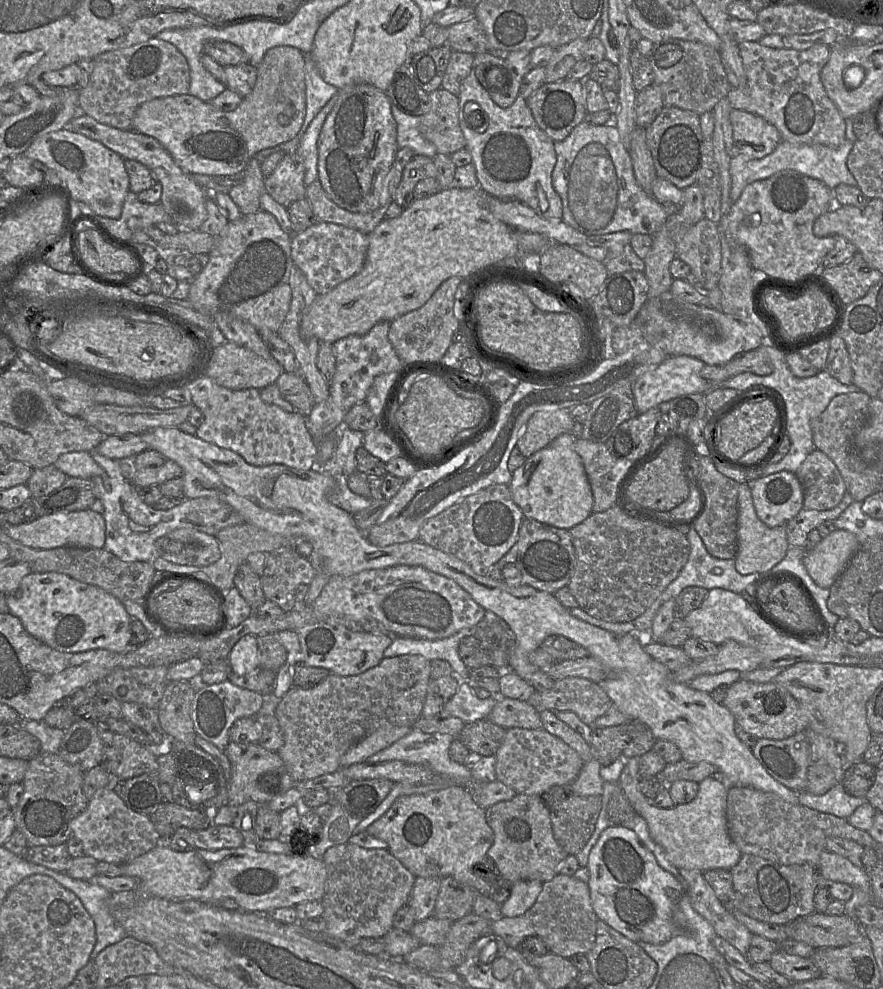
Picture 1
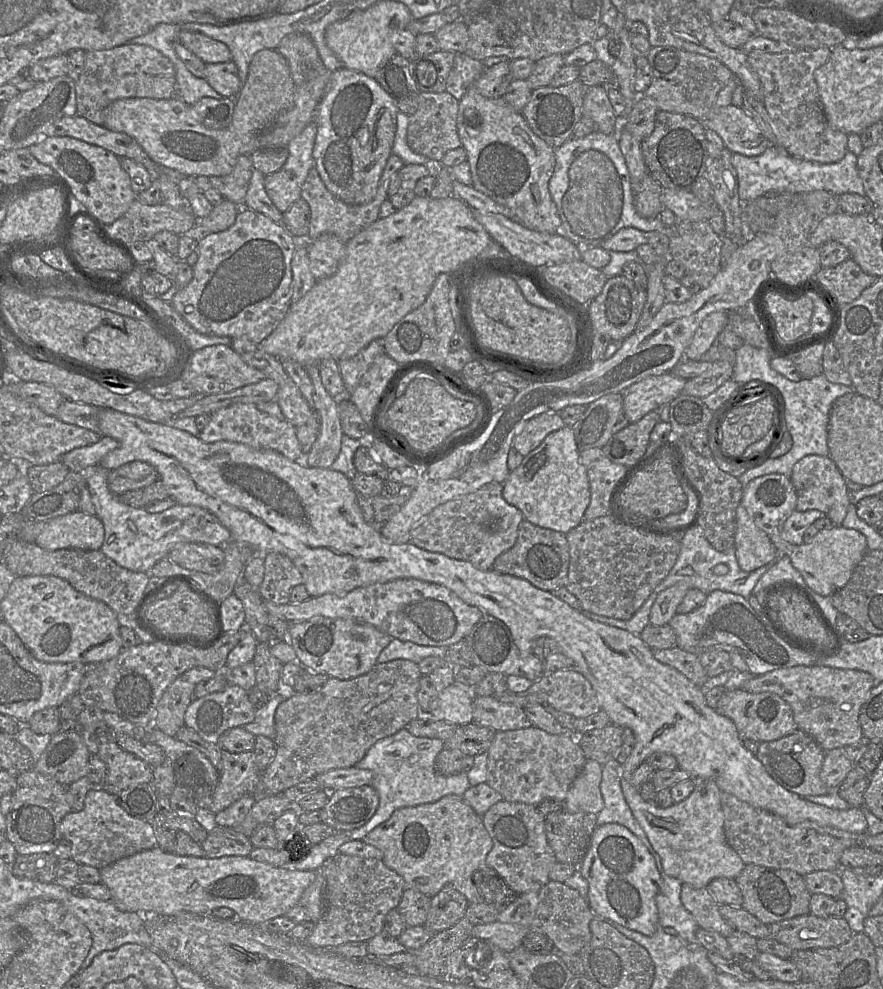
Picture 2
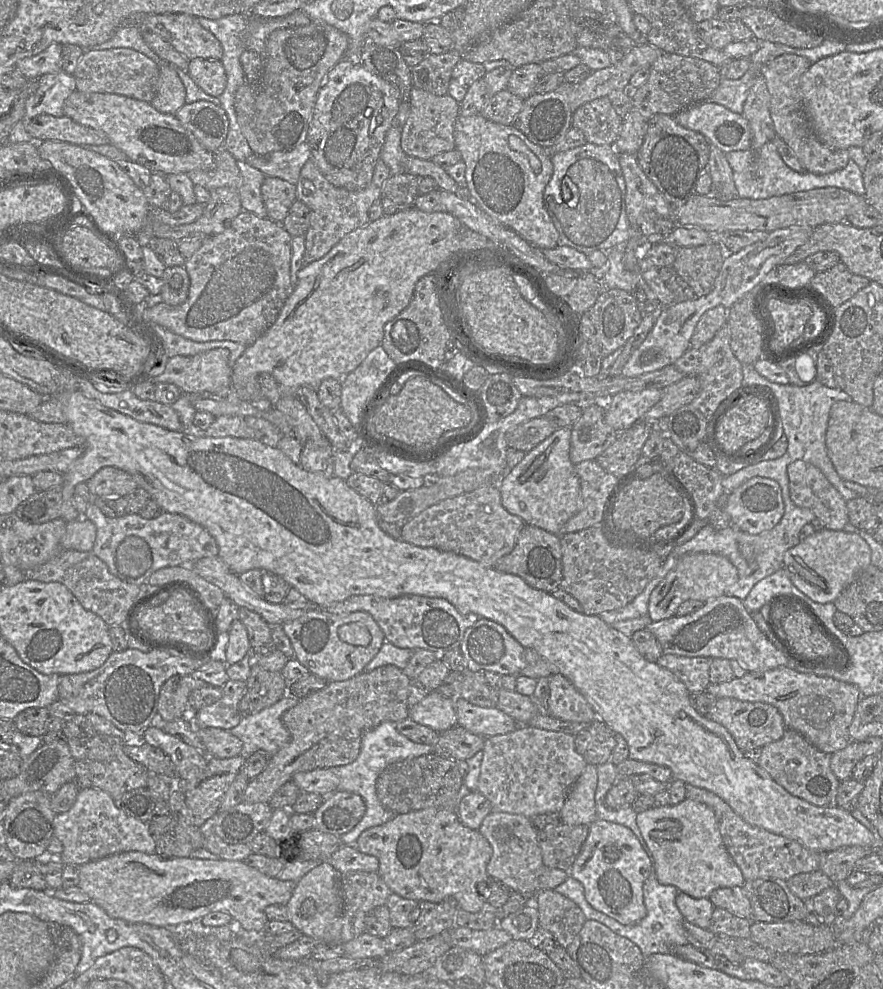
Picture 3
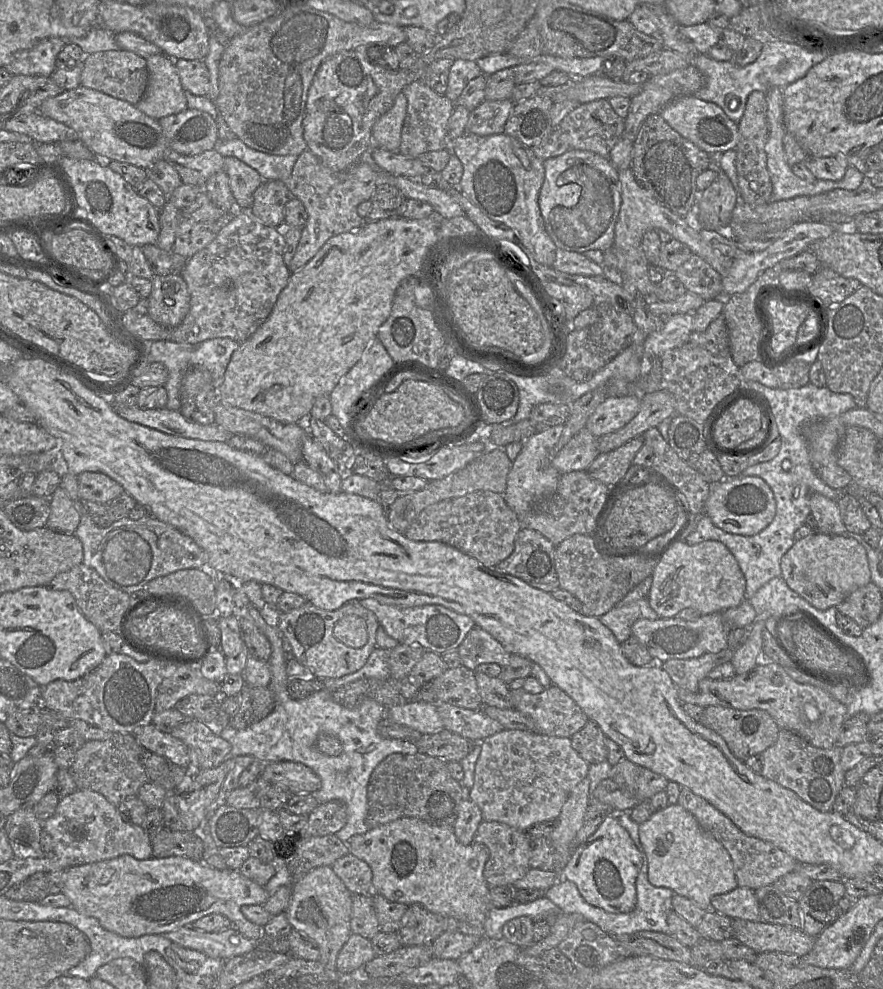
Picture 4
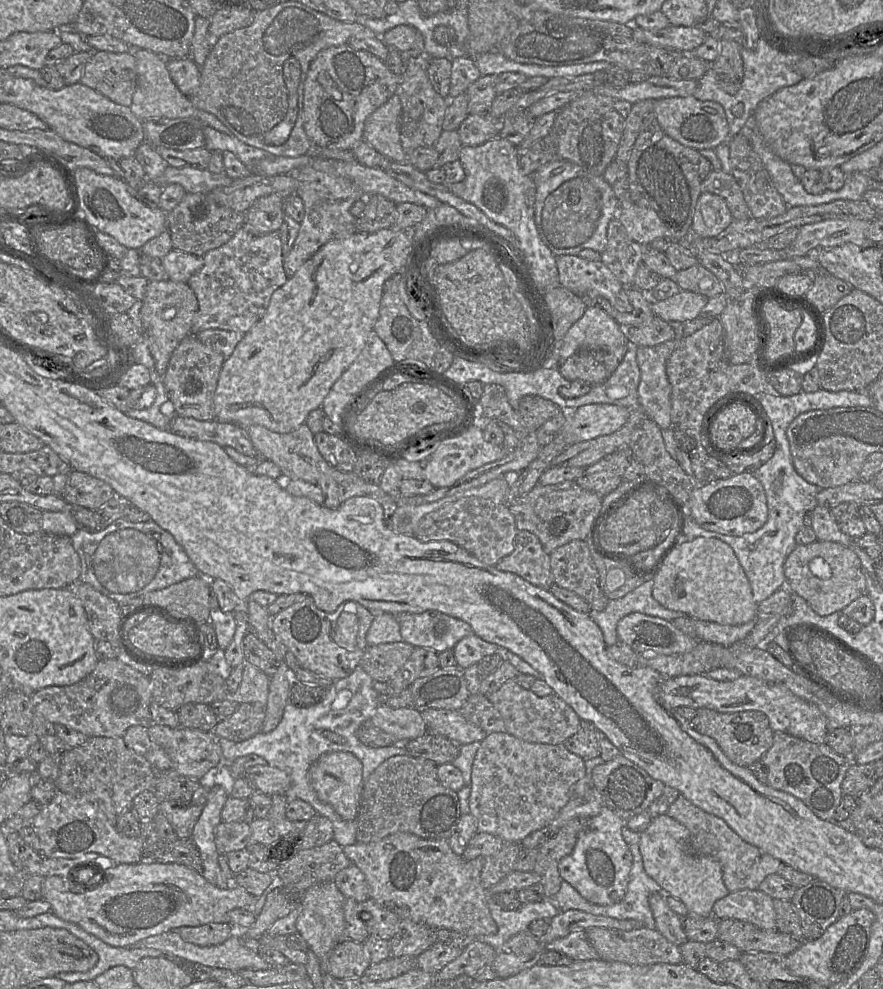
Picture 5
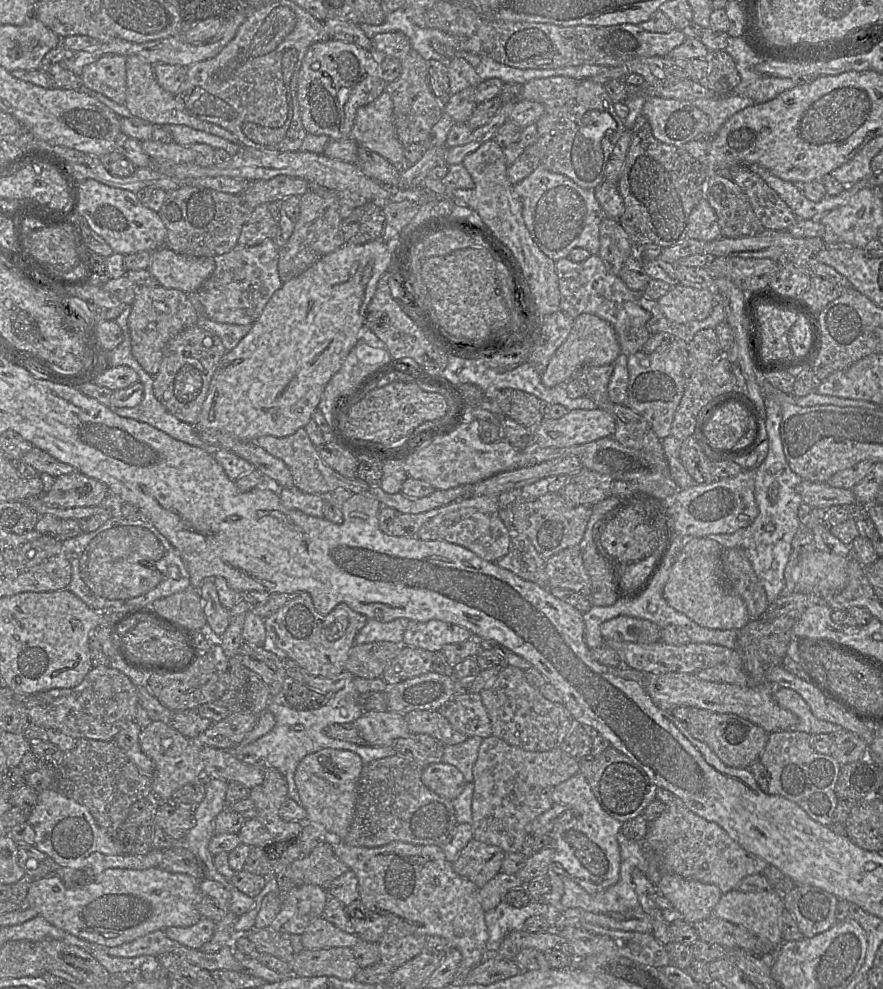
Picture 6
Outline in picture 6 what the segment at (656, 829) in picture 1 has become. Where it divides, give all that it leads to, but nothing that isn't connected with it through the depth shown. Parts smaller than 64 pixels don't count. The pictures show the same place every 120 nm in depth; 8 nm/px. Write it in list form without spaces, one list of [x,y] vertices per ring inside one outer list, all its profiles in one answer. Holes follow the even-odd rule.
[[[677,874],[664,875],[657,884],[657,890],[672,903],[682,920],[690,924],[710,917],[722,896],[714,884],[685,879]]]

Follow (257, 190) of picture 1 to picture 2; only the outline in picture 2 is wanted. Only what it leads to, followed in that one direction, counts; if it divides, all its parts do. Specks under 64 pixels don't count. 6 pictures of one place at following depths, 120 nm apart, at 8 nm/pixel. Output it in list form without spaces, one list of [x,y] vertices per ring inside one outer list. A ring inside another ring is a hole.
[[[241,155],[233,171],[226,176],[209,177],[212,188],[216,189],[224,199],[238,205],[245,204],[245,197],[254,170],[250,155]]]

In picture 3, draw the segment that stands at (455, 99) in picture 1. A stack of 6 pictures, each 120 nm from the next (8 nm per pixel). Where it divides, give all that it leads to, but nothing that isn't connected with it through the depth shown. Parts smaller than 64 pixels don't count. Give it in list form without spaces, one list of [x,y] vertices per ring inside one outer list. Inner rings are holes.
[[[413,87],[410,95],[410,112],[402,128],[401,147],[411,157],[431,160],[439,153],[456,149],[454,126],[459,116],[460,103],[446,94],[437,96]]]

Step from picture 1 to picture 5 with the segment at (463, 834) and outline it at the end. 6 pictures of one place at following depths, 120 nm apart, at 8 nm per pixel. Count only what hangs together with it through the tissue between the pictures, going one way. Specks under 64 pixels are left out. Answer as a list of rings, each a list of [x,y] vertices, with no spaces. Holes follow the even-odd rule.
[[[398,832],[379,841],[344,846],[343,852],[364,874],[369,898],[400,919],[475,938],[497,932],[489,910],[490,897],[480,878],[484,858],[463,859],[452,851],[448,839],[425,839]]]

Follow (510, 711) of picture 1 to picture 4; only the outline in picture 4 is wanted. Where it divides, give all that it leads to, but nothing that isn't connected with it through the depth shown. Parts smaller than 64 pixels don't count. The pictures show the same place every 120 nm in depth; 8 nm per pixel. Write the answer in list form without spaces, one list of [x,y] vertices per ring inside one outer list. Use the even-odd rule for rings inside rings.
[[[437,703],[437,709],[444,729],[471,742],[481,742],[505,729],[481,709],[470,710],[447,703]]]

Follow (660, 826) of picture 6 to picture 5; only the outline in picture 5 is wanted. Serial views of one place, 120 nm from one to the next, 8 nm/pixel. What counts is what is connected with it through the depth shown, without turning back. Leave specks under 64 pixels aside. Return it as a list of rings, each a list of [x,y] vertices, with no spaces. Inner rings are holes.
[[[682,794],[669,806],[666,814],[689,831],[689,847],[699,855],[711,856],[722,867],[723,882],[729,892],[756,890],[770,874],[777,873],[782,862],[744,841],[723,819],[709,814],[687,800]]]

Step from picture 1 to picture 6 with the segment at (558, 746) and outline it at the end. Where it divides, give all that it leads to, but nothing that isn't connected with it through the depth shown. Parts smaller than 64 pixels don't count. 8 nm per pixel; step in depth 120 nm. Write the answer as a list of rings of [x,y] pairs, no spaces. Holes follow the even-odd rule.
[[[494,735],[483,739],[473,766],[473,838],[497,846],[506,854],[520,852],[528,836],[527,826],[553,807],[553,789],[579,772],[579,760],[559,747],[549,751],[526,751]]]

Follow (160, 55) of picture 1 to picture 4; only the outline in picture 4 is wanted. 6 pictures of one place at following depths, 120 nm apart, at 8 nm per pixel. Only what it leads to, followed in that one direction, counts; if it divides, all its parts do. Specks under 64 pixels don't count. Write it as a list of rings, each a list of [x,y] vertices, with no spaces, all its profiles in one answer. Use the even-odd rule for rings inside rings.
[[[107,50],[84,55],[80,85],[136,105],[148,84],[146,59],[128,50]]]

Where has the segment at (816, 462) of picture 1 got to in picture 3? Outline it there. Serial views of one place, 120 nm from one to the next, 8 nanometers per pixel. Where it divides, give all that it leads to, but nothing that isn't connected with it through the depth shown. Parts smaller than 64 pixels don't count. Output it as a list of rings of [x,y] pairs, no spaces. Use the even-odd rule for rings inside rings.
[[[796,460],[787,467],[793,503],[810,509],[829,530],[843,530],[849,522],[847,501],[817,467]]]

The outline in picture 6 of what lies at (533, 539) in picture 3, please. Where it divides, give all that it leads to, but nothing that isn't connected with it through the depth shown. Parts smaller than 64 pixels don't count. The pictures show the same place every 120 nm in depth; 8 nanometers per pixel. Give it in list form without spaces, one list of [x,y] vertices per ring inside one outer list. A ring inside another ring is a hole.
[[[513,534],[508,554],[495,561],[500,568],[507,569],[541,588],[549,589],[545,562],[546,560],[536,551],[531,541],[522,534]]]

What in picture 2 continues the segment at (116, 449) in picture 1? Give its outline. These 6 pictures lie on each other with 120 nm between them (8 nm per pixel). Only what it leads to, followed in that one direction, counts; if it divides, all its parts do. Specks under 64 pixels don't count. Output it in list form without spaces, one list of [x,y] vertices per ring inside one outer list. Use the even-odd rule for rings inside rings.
[[[102,436],[101,439],[88,446],[75,448],[61,457],[61,461],[70,471],[83,471],[91,465],[100,461],[111,451],[119,446],[119,442],[109,436]]]

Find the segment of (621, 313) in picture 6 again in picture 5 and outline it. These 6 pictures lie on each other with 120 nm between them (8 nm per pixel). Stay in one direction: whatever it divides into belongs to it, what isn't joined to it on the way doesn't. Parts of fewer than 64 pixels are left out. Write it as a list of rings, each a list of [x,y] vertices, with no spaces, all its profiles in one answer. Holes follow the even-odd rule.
[[[561,255],[556,256],[556,265],[560,285],[581,297],[587,307],[597,305],[597,301],[604,298],[616,310],[625,312],[624,302],[619,299],[624,286],[601,260]]]

